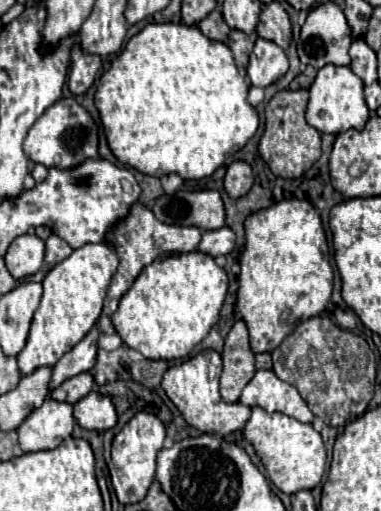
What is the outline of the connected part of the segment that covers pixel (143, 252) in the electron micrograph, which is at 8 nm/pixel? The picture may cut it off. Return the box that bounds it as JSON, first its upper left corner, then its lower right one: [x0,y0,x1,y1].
[99,204,201,334]

